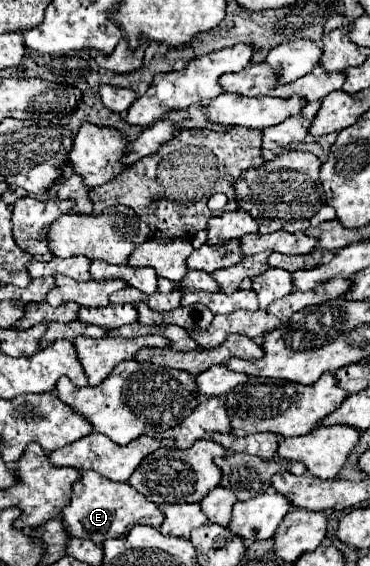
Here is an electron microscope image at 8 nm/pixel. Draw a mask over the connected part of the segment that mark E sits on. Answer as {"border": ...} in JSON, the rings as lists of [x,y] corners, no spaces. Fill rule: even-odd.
{"border":[[[82,471],[82,477],[74,483],[74,493],[70,505],[62,511],[62,523],[66,525],[66,533],[78,539],[90,539],[96,545],[102,545],[106,539],[126,535],[134,525],[150,525],[160,527],[164,521],[162,511],[142,497],[128,483],[112,483],[96,471]]]}

